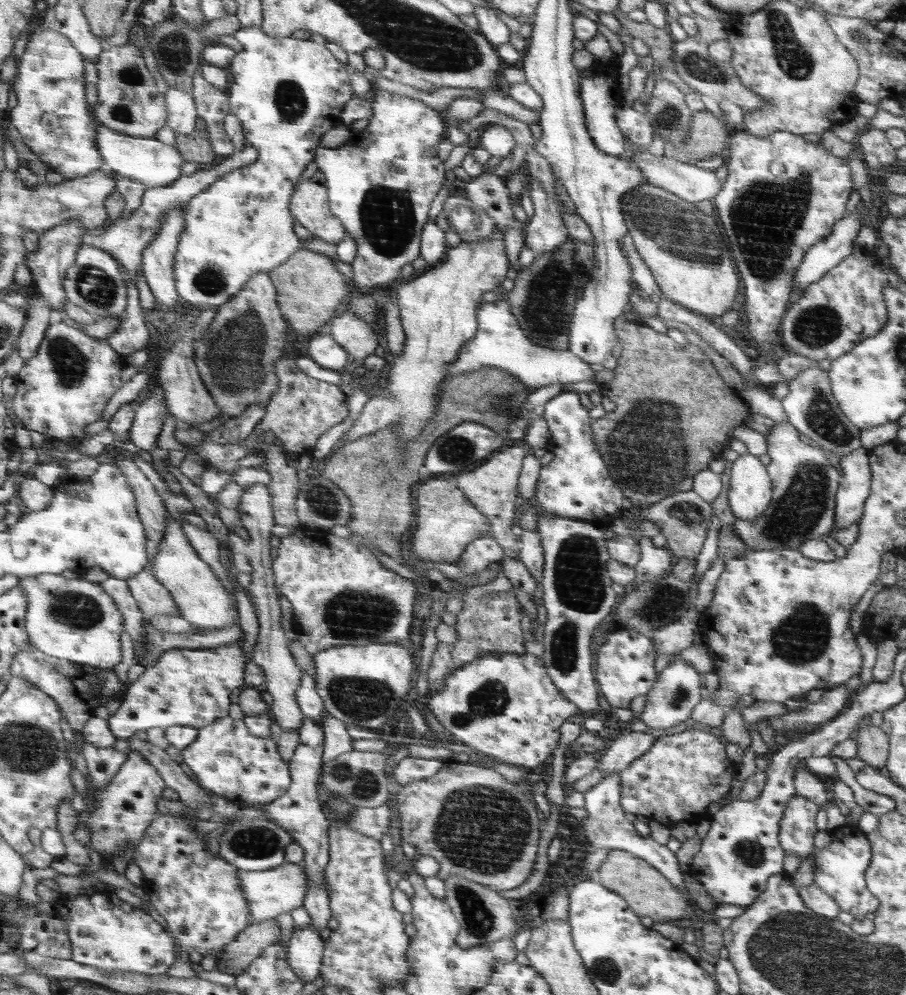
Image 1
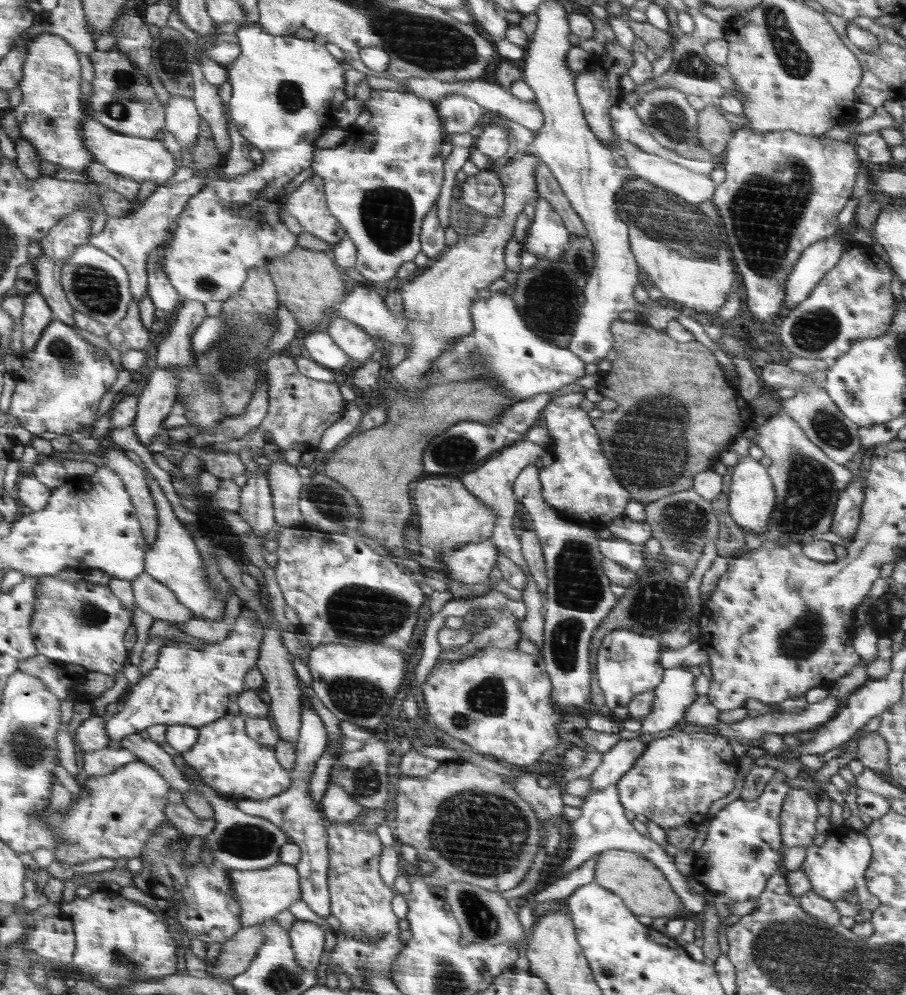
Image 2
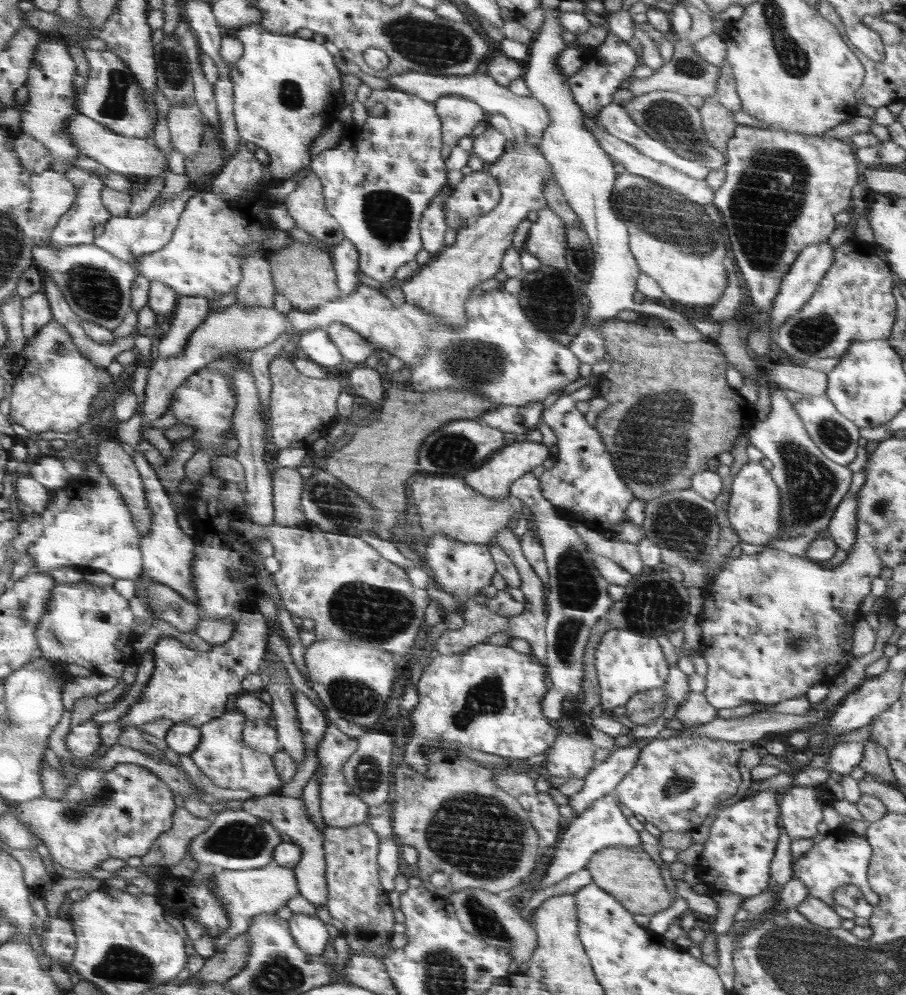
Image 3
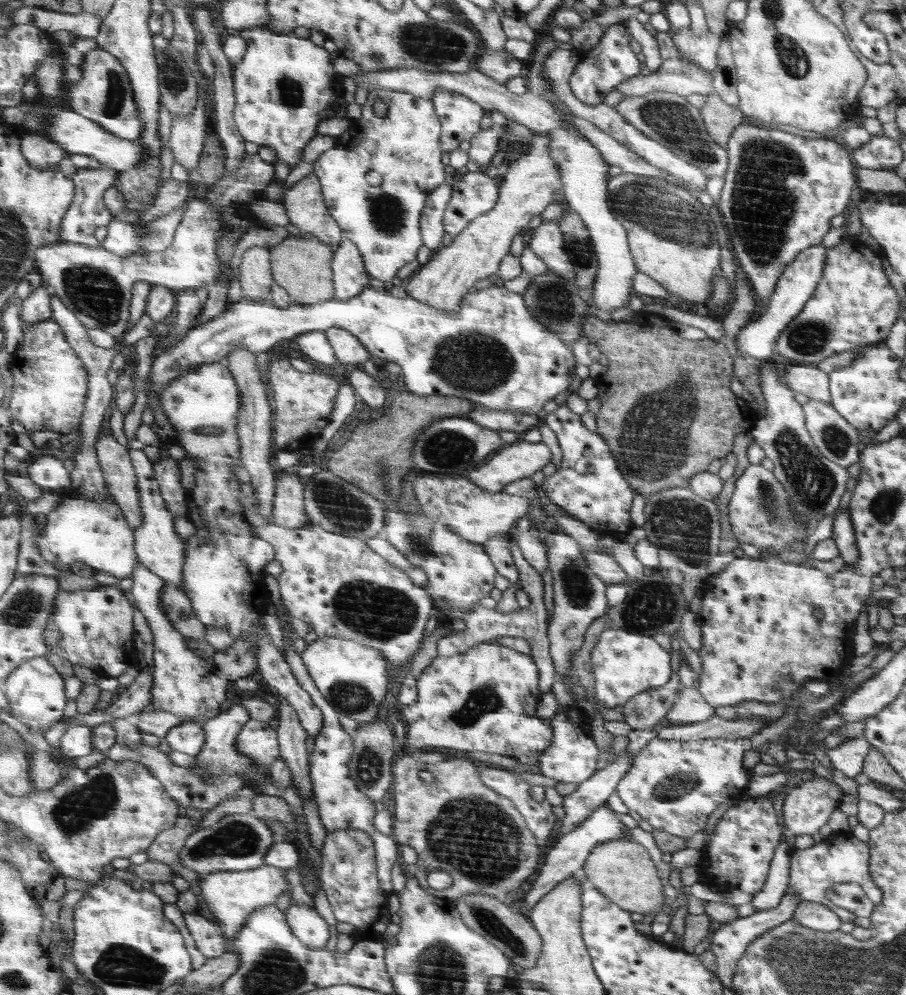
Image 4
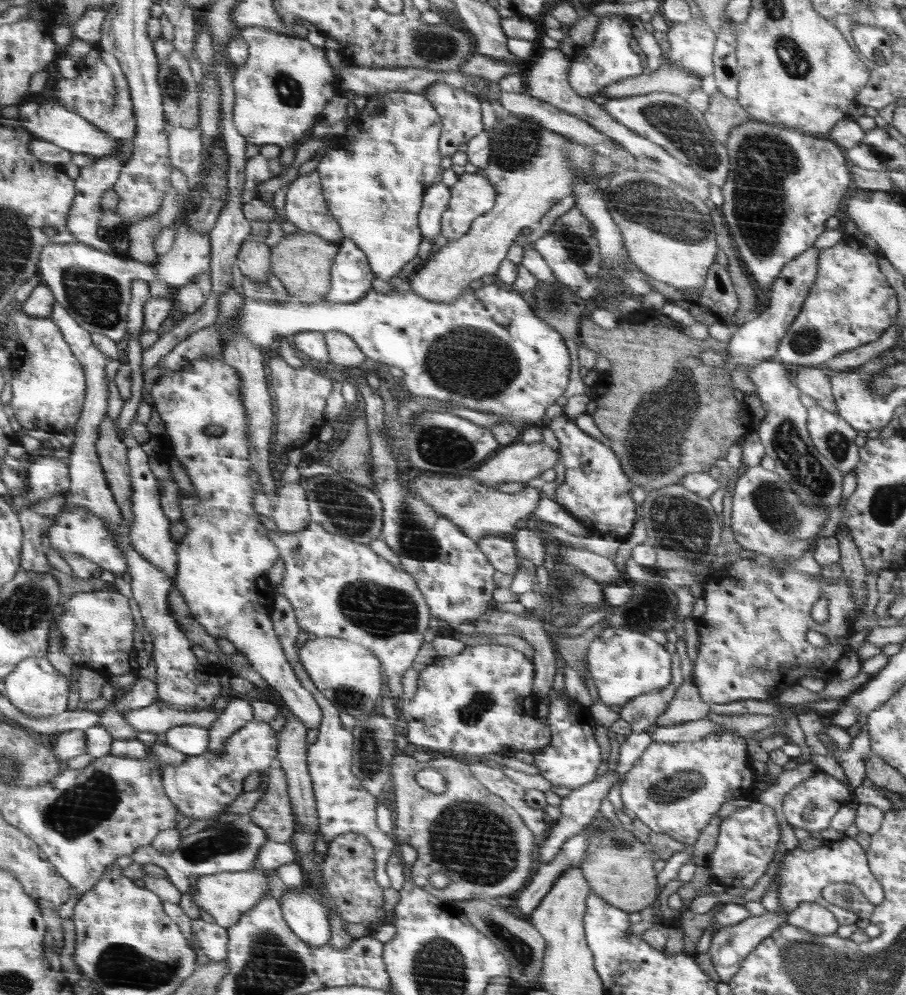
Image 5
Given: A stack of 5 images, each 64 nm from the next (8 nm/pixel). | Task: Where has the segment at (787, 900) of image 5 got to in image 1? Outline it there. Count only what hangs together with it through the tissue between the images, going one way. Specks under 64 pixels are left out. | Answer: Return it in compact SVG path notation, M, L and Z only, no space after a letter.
M851 825L853 828L844 837L842 834L833 833L828 846L818 849L808 857L813 857L818 870L814 872L813 884L828 894L838 904L840 911L852 915L867 915L868 912L875 913L880 908L880 900L868 890L865 872L872 864L872 846L868 835L863 833L858 825Z

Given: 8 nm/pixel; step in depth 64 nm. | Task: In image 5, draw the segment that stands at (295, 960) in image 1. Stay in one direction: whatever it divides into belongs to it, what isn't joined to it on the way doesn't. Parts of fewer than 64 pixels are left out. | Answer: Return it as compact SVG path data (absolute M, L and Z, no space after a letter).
M290 889L284 894L280 906L286 923L294 934L310 946L328 945L331 926L322 904L310 894Z

